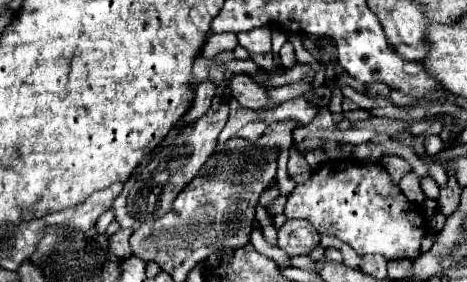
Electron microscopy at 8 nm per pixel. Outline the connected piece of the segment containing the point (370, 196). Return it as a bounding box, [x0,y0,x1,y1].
[285,165,427,259]

